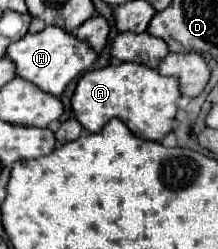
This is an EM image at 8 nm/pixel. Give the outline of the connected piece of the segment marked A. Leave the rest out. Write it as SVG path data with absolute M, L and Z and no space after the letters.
M119 63L85 73L71 95L71 111L89 133L101 131L109 119L117 117L135 137L161 141L173 127L179 97L179 83L175 79L163 77L155 69L139 67L139 63Z

